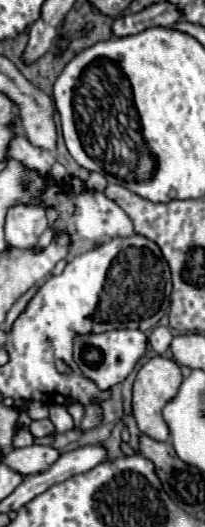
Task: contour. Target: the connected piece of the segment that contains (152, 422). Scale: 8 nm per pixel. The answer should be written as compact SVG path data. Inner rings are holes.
M154 356L150 358L136 374L136 382L134 382L134 394L132 394L132 416L138 422L138 428L142 434L154 438L154 440L168 440L168 426L162 418L162 408L166 406L166 402L170 402L178 388L182 384L182 374L180 374L180 366L164 356Z

